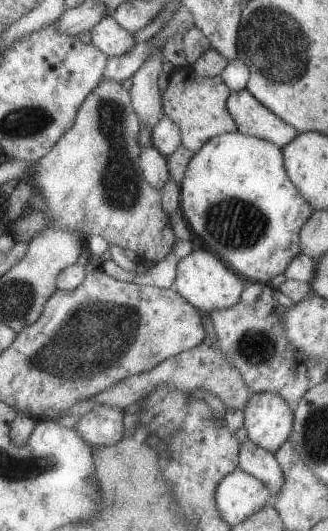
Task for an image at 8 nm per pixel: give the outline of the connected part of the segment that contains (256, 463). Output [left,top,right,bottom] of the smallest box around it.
[238,439,284,504]

